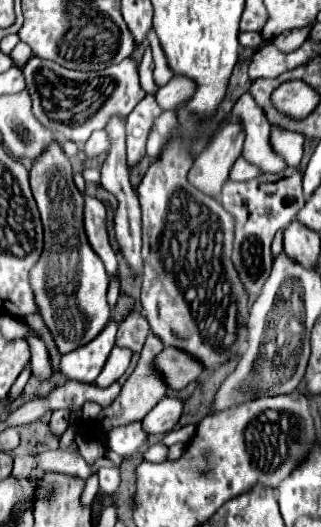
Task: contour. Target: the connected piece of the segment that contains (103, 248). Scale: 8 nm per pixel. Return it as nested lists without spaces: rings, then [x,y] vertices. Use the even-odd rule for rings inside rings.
[[[86,197],[86,205],[84,205],[84,225],[86,225],[88,241],[90,241],[92,249],[98,253],[98,257],[103,261],[108,275],[110,277],[119,277],[116,253],[112,249],[110,237],[108,237],[106,207],[96,197]]]

